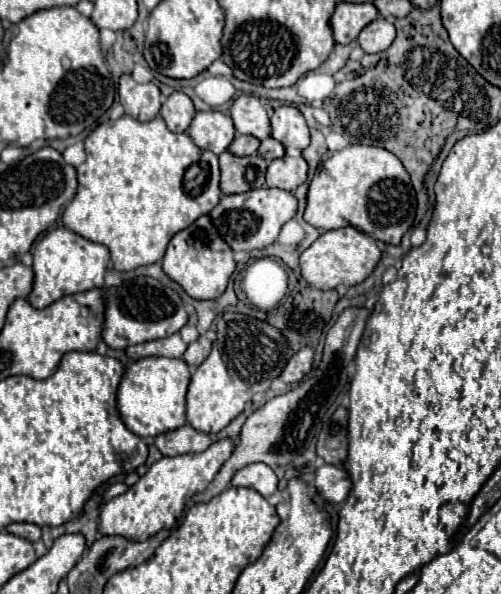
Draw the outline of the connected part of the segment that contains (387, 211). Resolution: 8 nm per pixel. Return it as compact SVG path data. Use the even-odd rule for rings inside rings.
M351 144L331 152L315 172L307 192L305 222L319 230L337 230L349 224L375 240L397 246L413 226L415 210L415 190L401 160L385 148Z

